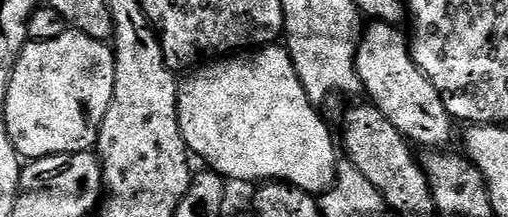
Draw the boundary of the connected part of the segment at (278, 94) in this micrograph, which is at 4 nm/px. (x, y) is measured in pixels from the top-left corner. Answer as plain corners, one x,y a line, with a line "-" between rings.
266,46
248,54
217,58
186,76
189,77
177,85
179,126
190,153
194,157
202,156
212,171
229,182
284,182
314,194
324,194
332,188
337,178
339,148
334,133
333,136
329,133
324,118
317,113
320,111
307,98
285,47

